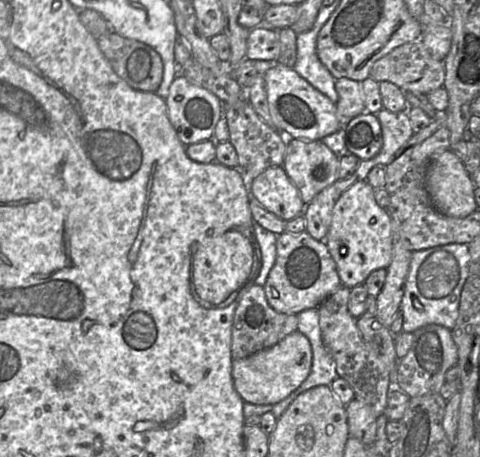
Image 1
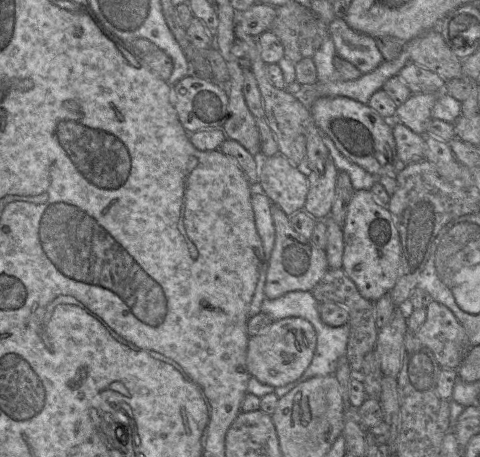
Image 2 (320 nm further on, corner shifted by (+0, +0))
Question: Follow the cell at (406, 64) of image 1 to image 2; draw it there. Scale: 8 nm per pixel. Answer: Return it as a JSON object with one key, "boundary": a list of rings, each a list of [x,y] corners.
{"boundary":[[[430,30],[410,45],[409,60],[423,68],[435,72],[444,80],[461,77],[461,67],[463,60],[460,60],[449,48],[442,35],[437,30]]]}

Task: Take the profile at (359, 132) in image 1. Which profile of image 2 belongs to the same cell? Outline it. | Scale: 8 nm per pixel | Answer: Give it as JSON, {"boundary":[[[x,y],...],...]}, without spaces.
{"boundary":[[[392,123],[396,155],[401,164],[407,165],[426,159],[426,143],[423,135],[413,132],[402,123]]]}

